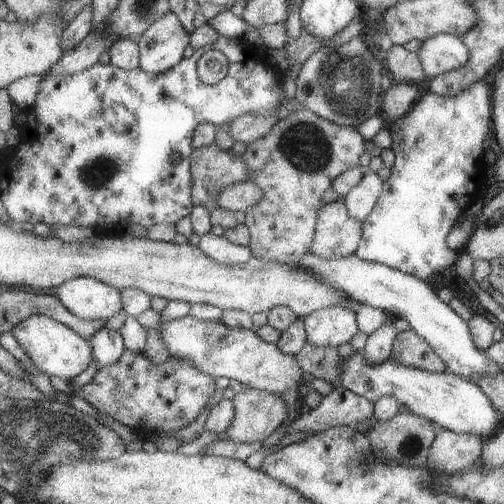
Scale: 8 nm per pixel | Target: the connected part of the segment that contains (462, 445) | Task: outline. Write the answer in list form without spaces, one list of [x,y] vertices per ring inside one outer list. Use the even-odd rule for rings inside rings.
[[[439,429],[427,466],[446,474],[465,472],[480,461],[483,444],[480,436]]]

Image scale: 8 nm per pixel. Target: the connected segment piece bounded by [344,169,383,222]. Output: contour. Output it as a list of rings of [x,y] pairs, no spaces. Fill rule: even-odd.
[[[367,169],[362,180],[359,180],[344,196],[345,204],[349,208],[349,215],[356,218],[358,222],[365,221],[380,196],[382,185],[383,181],[378,173]]]

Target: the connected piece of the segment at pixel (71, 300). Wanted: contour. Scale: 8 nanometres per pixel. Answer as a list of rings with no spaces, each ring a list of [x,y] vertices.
[[[90,277],[69,280],[58,289],[60,300],[85,319],[110,319],[124,312],[123,290]]]

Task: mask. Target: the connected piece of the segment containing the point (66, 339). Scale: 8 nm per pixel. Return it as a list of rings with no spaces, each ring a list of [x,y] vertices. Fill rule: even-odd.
[[[32,315],[28,320],[24,320],[20,326],[16,326],[13,333],[18,338],[18,342],[28,350],[32,360],[50,376],[58,376],[67,382],[72,382],[83,372],[86,372],[86,369],[90,368],[90,364],[94,362],[95,356],[90,341],[86,340],[85,336],[78,334],[74,328],[62,324],[51,316]]]

